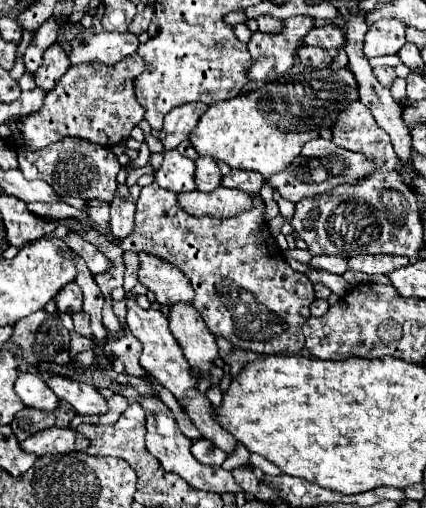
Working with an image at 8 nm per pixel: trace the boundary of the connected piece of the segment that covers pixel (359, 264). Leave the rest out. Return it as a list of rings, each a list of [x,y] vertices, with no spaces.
[[[357,255],[349,259],[349,269],[353,271],[361,271],[367,275],[389,275],[391,271],[395,271],[397,267],[405,267],[409,263],[409,259],[401,259],[395,255]]]

